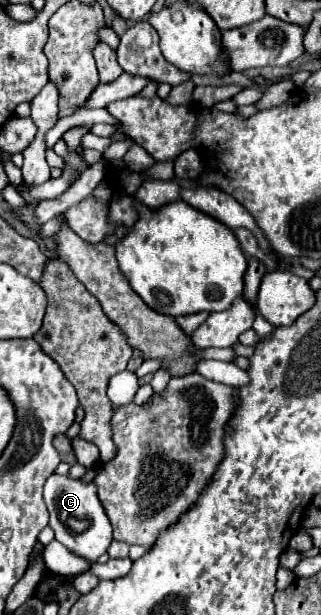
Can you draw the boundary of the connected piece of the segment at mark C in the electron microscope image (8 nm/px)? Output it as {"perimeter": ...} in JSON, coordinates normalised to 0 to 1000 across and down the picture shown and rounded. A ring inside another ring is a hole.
{"perimeter":[[[162,771],[137,787],[137,813],[156,829],[156,859],[174,865],[174,878],[193,881],[237,904],[299,914],[349,885],[349,855],[299,807],[299,790],[255,787],[212,774]],[[243,852],[243,855],[237,855]]]}

